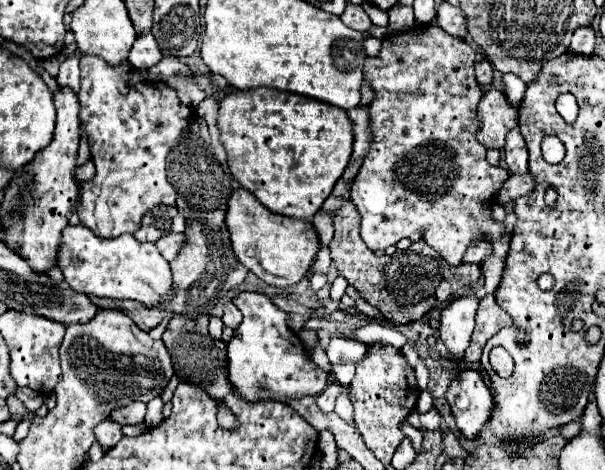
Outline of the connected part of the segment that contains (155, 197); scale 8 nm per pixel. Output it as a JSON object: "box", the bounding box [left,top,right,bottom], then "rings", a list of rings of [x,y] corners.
{"box":[77,54,191,238],"rings":[[[83,54],[81,56],[81,90],[79,90],[79,106],[81,106],[81,128],[91,144],[91,158],[97,166],[97,174],[93,180],[81,184],[81,198],[77,204],[77,214],[83,226],[93,230],[101,238],[117,238],[125,232],[133,234],[141,226],[141,218],[153,206],[165,204],[175,206],[177,192],[167,180],[167,164],[165,158],[169,150],[189,132],[191,108],[181,104],[177,92],[169,88],[165,82],[143,82],[139,86],[129,86],[123,76],[115,74],[121,68],[129,68],[123,62],[117,68],[107,66],[101,58]]]}

